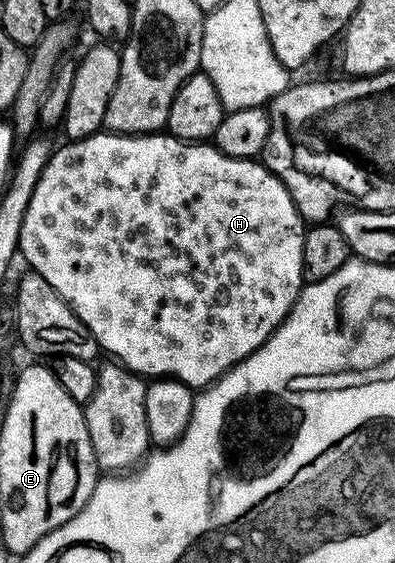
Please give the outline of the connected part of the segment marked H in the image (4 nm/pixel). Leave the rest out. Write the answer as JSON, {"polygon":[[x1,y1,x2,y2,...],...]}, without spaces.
{"polygon":[[101,131,92,133,84,137,81,141,69,140,68,145,64,145,55,150,55,159,48,161,30,195,30,203,26,207,26,213,22,219,22,231,20,232,19,256,25,257,29,261,31,272,37,273,42,279,46,279,51,287,64,302,72,308,75,320,80,321,86,328,92,329,92,337,108,353,113,353,115,360,119,362,129,373,137,374,144,379,175,379,187,385,193,391,199,391,205,385,212,384,223,375,227,369,237,365,244,357,249,357,256,349,260,349,272,338,272,333,284,320,288,318,292,311,292,305,300,296,301,289,306,284,306,270,304,267,304,235,306,232,306,222,296,209,296,204,292,202,292,196,288,194,288,188,281,183,275,175,266,168,259,160,245,159,243,157,228,157,223,148,212,146,212,143,193,143,191,141,179,141,167,131,153,131,151,133,137,133,129,135,117,133,115,131]]}

